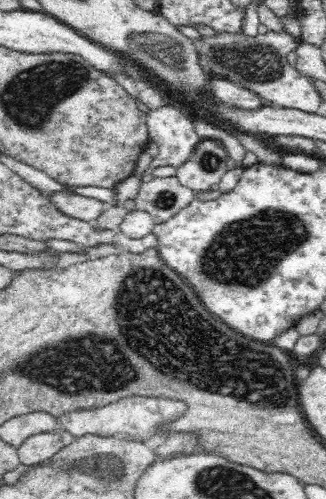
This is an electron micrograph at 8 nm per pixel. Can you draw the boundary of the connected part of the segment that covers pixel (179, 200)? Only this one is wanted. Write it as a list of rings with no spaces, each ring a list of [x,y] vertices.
[[[156,177],[151,181],[143,182],[139,185],[138,193],[135,197],[135,207],[139,210],[147,211],[156,224],[170,219],[177,211],[186,207],[193,199],[194,190],[184,187],[179,180],[174,177]]]

